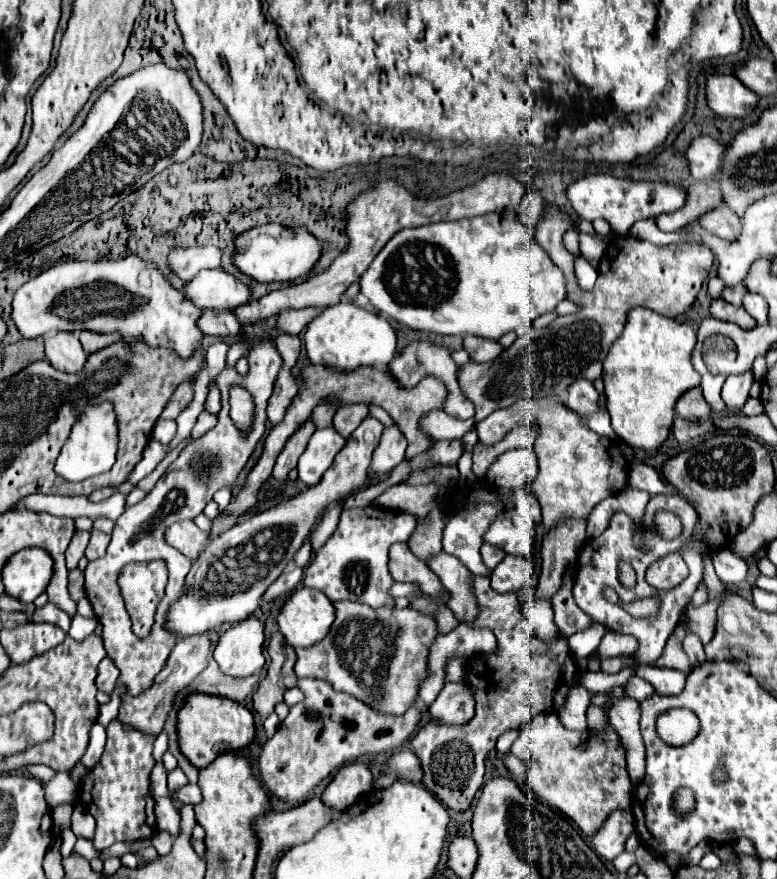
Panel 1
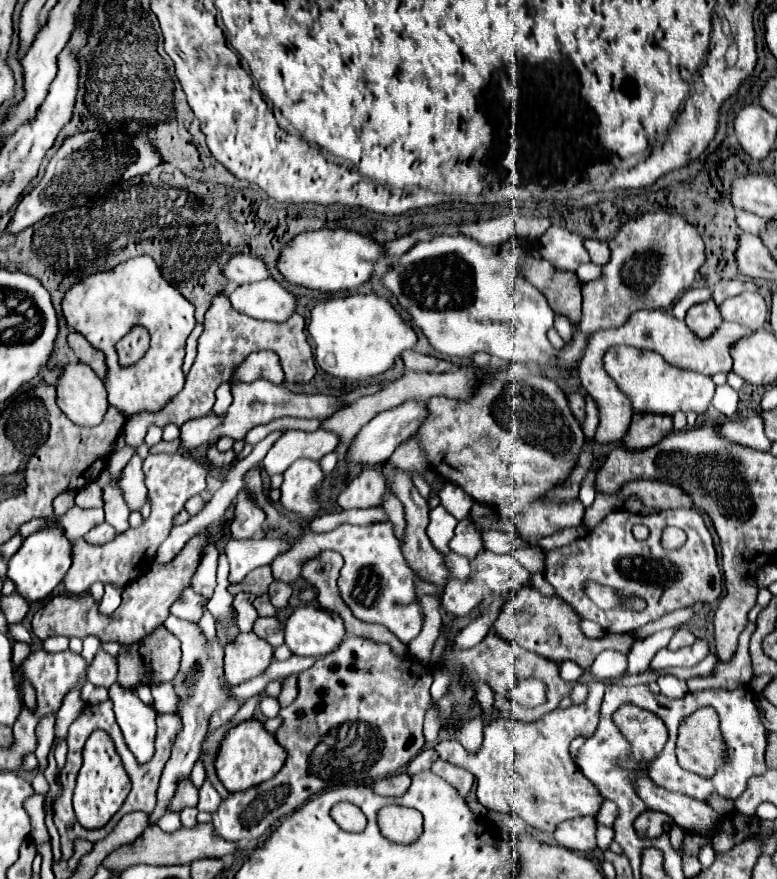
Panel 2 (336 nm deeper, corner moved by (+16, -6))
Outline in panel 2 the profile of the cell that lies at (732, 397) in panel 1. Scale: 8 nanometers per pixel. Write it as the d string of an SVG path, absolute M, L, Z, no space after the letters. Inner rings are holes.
M614 346L606 352L604 364L606 372L626 394L626 398L632 404L632 412L636 414L650 412L650 414L672 416L676 410L704 414L714 396L714 382L710 376L692 370L672 368L668 362L662 360L662 356L650 350L638 350L632 346Z

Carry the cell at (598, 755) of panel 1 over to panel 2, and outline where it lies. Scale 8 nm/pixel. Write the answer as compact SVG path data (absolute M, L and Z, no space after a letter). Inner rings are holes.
M588 682L588 698L580 706L566 710L556 708L536 722L496 718L484 728L484 758L468 758L466 750L456 740L446 740L436 746L442 760L470 770L478 778L478 802L488 812L504 812L522 818L528 826L554 832L564 820L578 816L596 816L602 800L596 786L584 780L584 774L570 760L568 746L576 736L592 736L598 724L604 682Z

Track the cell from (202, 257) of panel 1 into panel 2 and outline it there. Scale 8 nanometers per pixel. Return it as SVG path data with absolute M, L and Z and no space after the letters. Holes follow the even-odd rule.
M240 254L224 266L224 276L228 280L234 280L236 284L252 284L270 278L270 272L260 258Z

